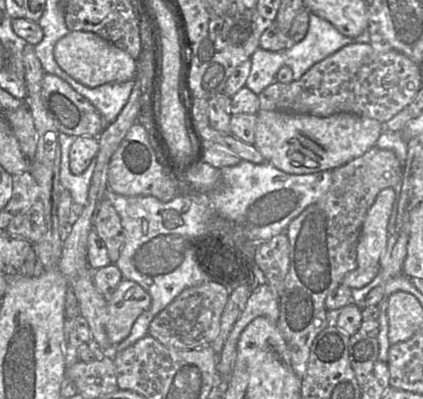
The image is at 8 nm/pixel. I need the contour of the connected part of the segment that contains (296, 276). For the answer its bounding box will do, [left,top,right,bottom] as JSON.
[277,146,403,380]

